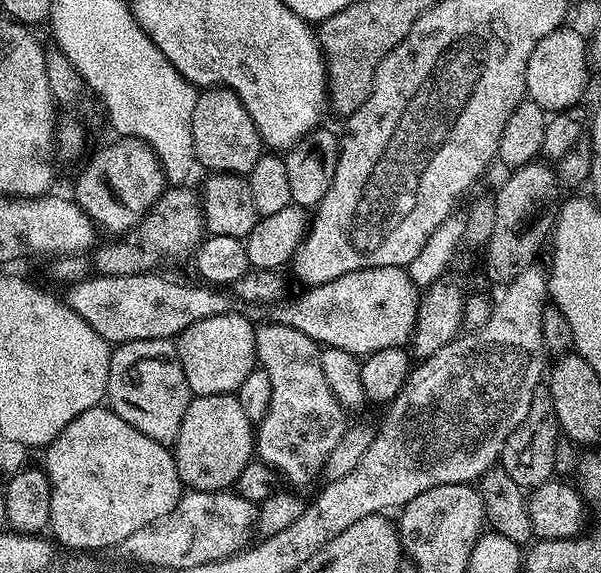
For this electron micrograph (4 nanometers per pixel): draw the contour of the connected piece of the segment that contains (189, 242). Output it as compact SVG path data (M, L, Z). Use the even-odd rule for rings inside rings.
M169 187L161 194L161 198L153 205L152 210L136 226L139 245L129 241L113 241L110 245L98 244L92 250L91 269L98 277L118 277L119 275L135 275L148 273L154 268L157 257L165 257L168 253L185 253L194 248L203 237L203 218L199 197L189 187Z

